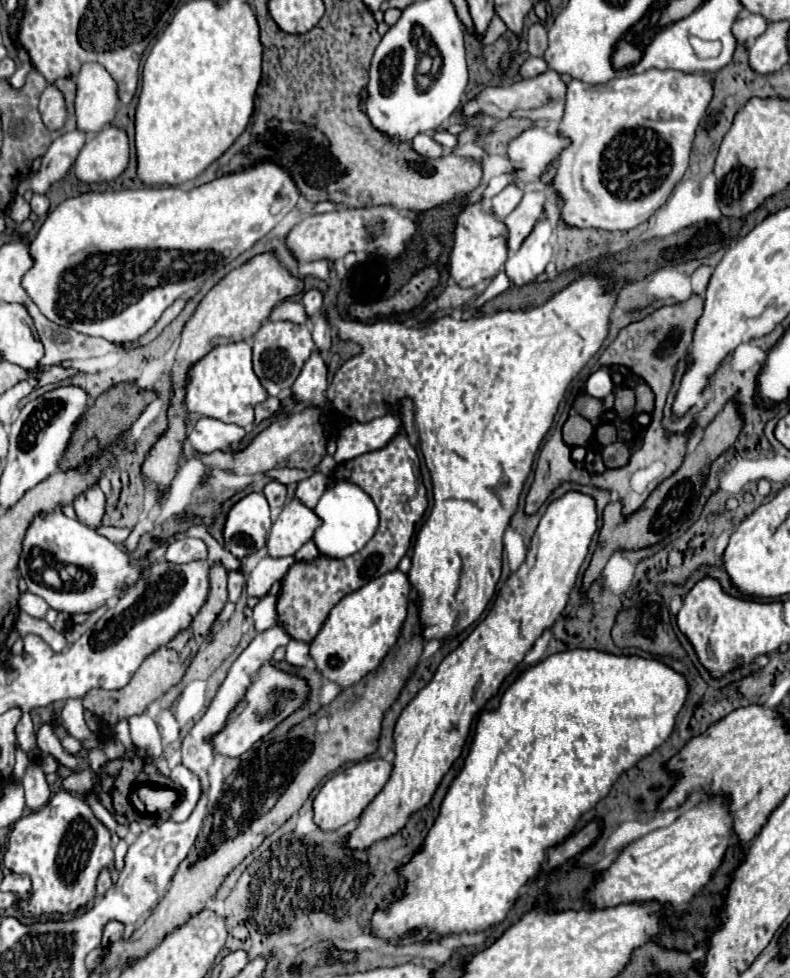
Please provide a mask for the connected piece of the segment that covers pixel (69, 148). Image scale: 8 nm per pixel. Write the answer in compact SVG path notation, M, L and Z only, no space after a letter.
M79 130L59 136L45 152L39 172L31 178L33 192L45 194L45 190L53 184L53 180L63 178L73 166L73 160L77 158L77 152L83 148L83 144L85 144L85 134Z

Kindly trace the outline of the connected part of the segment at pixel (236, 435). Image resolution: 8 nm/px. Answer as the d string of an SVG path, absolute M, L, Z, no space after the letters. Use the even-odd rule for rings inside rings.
M199 418L199 422L189 432L187 444L195 452L213 452L225 450L231 444L237 444L245 436L245 430L237 424L225 424L213 418Z

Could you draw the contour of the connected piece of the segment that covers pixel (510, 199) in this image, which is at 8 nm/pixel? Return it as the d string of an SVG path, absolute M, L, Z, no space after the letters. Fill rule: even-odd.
M509 184L507 188L503 188L493 200L491 200L491 210L499 216L505 218L513 212L513 208L517 208L517 204L521 202L523 196L523 188L519 188L517 184Z

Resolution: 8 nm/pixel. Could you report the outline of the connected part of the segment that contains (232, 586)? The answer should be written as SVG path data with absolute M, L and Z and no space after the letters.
M241 558L241 568L239 570L227 570L228 574L228 598L231 602L237 602L243 590L243 582L245 582L245 574L243 574L243 566L245 566L247 558Z

